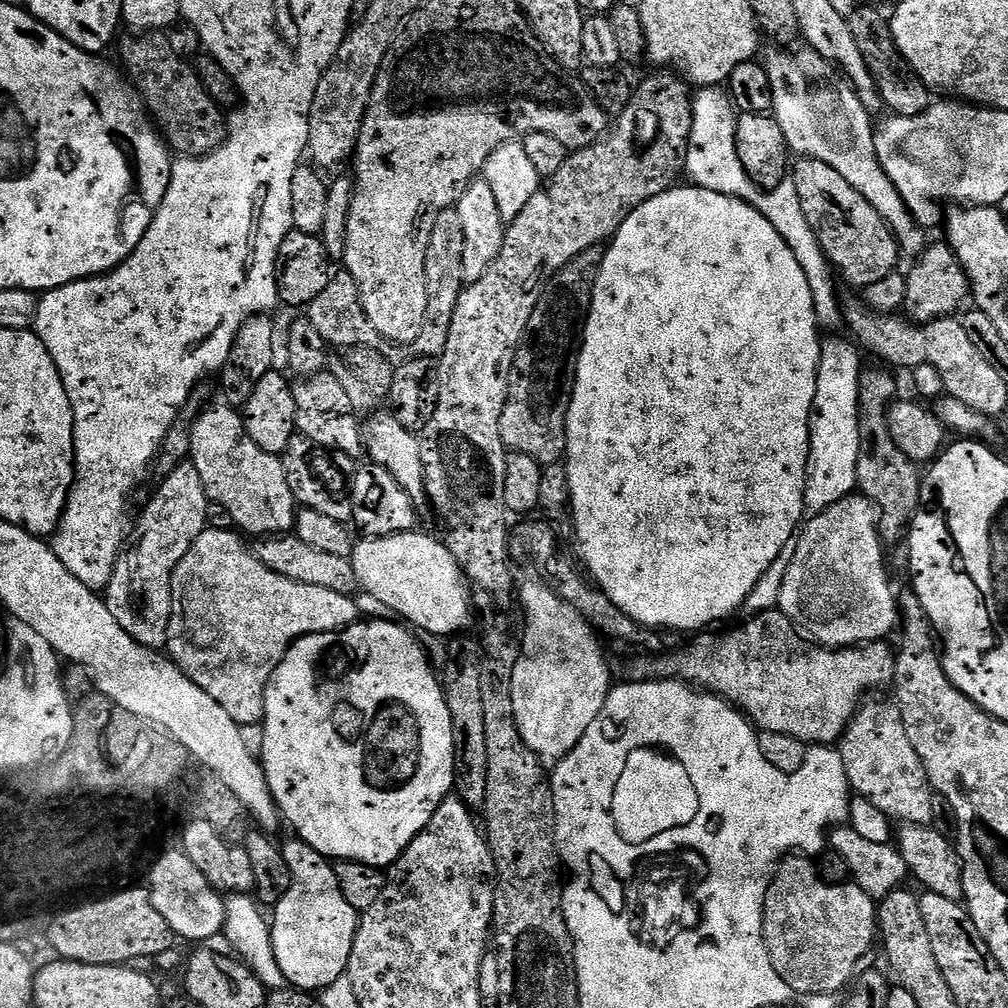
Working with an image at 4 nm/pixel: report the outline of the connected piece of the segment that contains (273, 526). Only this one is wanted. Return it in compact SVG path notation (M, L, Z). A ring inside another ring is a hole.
M219 403L206 407L192 424L190 462L198 470L198 478L202 478L202 486L209 501L226 506L235 527L249 537L252 535L256 536L255 538L271 538L291 533L296 526L298 505L290 490L290 482L286 482L283 459L262 450L262 446L258 446L258 442L254 442L250 434L246 434L244 417L237 409L227 403Z

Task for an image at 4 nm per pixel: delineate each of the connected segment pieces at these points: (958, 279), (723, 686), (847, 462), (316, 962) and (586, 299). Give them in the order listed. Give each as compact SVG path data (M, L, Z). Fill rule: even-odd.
M940 242L925 247L919 256L915 257L912 269L906 272L908 285L906 286L906 302L903 311L907 319L923 326L931 320L946 320L955 317L970 300L970 285L968 275L947 243Z
M779 610L771 612L759 612L753 615L752 620L745 622L741 628L736 628L733 632L724 632L721 636L708 636L712 634L700 634L692 640L688 645L677 647L675 650L665 650L659 654L636 654L636 657L628 664L627 679L632 682L683 682L689 686L695 686L697 689L705 692L711 692L717 697L723 698L728 701L731 707L739 710L741 713L746 714L747 719L760 732L781 732L782 734L790 734L794 738L798 738L809 746L832 746L843 737L845 730L848 728L849 723L853 716L856 715L856 709L860 707L862 701L865 699L864 692L868 692L871 688L884 688L893 683L896 679L896 657L893 649L887 648L887 643L877 642L875 644L866 644L854 648L822 648L815 643L809 642L798 631L795 624L792 623L790 618L786 618L786 614Z
M825 339L820 346L820 365L810 422L810 454L806 478L806 501L844 500L857 491L860 453L860 374L862 352L851 339Z
M299 838L283 841L284 857L290 866L290 890L278 903L274 905L276 921L271 921L272 945L274 958L278 958L278 966L293 989L309 994L319 994L338 982L347 973L350 954L356 937L358 913L346 898L342 898L342 890L338 886L338 878L333 861L328 857L318 854Z
M603 247L588 248L549 279L512 363L508 397L500 419L502 442L508 452L526 454L541 466L561 463L568 451L568 411L572 387L576 385L576 357L584 344L592 285L604 254Z

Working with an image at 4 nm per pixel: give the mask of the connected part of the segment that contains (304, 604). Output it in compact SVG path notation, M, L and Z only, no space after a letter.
M210 527L194 538L190 550L186 550L186 558L178 562L172 575L174 619L166 645L172 663L202 686L202 690L206 690L206 694L210 694L210 698L214 698L238 725L263 721L266 686L295 640L323 632L338 632L361 619L353 597L334 594L334 590L322 586L306 586L270 570L251 547L244 545L243 539L245 537L239 531Z

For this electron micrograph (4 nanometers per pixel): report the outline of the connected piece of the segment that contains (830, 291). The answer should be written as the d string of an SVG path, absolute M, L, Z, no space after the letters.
M723 87L700 88L692 101L692 133L688 143L688 163L686 176L697 188L714 190L718 194L726 194L754 206L778 234L794 250L794 258L798 258L798 266L806 274L806 282L810 285L810 294L814 294L814 314L816 323L821 329L841 327L844 324L844 311L840 308L841 293L836 293L837 275L831 262L826 258L810 222L806 222L806 214L802 214L802 202L798 198L798 190L791 178L779 184L777 188L760 188L742 170L742 162L738 158L736 145L736 117L734 104L729 93Z

